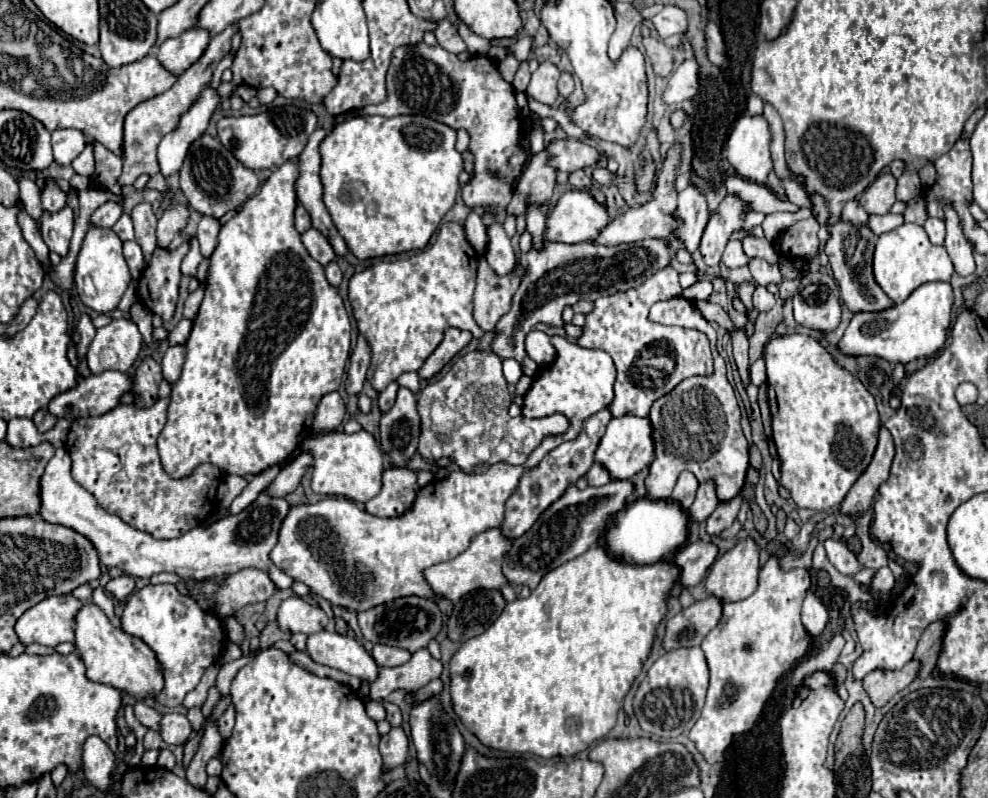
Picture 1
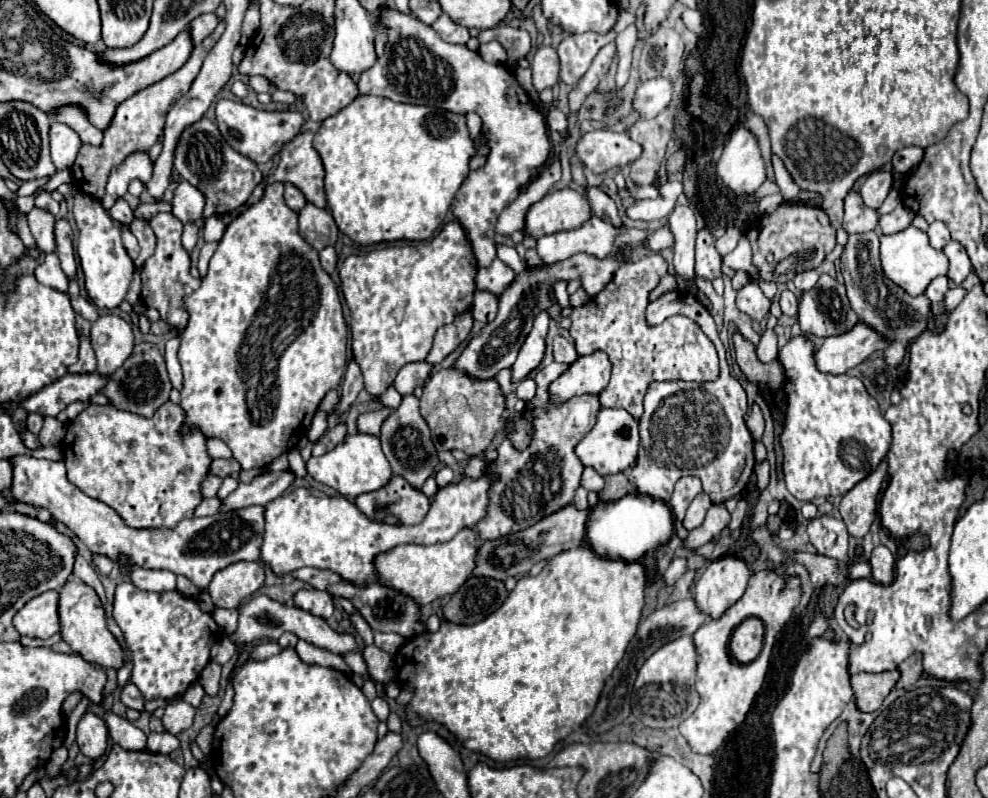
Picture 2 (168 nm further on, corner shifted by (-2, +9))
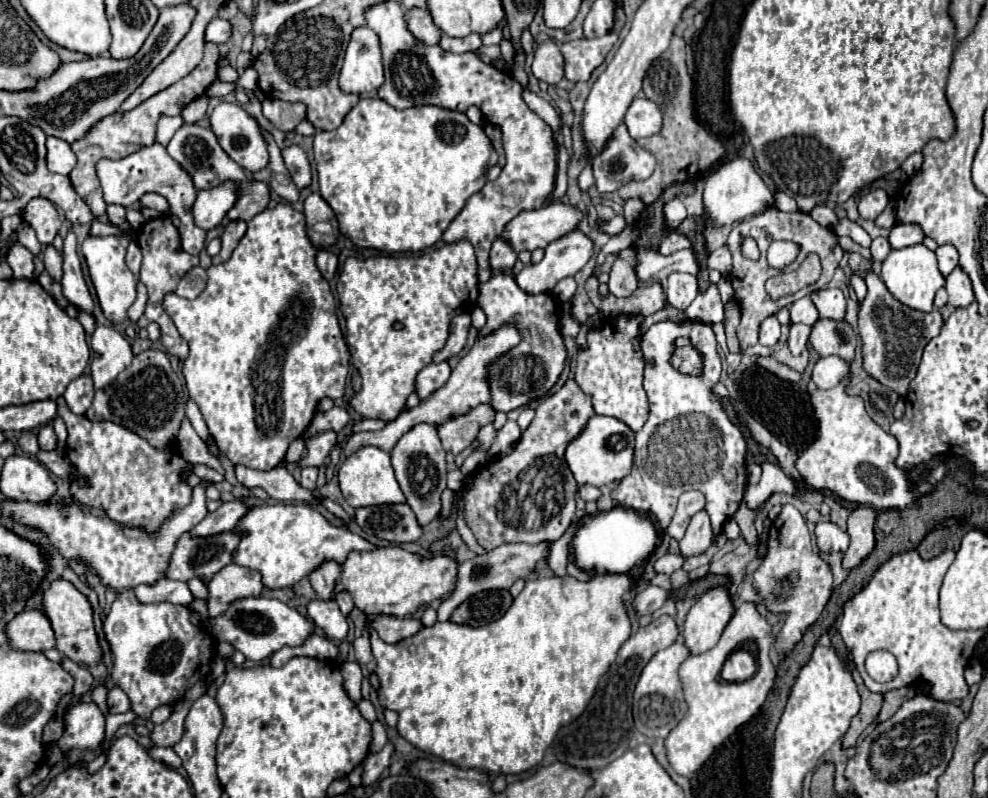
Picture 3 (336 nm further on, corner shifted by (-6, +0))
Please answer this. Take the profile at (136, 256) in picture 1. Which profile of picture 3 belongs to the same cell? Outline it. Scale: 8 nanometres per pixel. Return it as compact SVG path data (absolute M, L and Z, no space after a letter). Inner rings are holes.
M135 241L129 243L127 247L127 267L137 275L139 273L139 267L141 267L141 249Z

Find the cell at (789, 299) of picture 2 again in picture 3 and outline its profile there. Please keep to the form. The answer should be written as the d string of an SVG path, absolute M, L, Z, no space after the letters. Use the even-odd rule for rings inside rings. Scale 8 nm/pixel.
M797 323L797 325L791 327L791 333L789 333L789 351L791 351L791 355L797 357L805 351L809 333L811 333L811 327L807 327L803 323Z

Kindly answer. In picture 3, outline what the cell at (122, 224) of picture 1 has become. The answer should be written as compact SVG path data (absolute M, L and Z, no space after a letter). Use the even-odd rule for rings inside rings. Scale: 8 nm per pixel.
M107 205L107 217L109 217L109 223L119 229L125 227L125 223L127 223L125 207L121 207L121 205Z

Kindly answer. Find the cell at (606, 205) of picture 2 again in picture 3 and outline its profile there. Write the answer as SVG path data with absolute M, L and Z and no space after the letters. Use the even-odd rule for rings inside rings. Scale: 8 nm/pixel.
M631 247L619 251L619 259L613 263L609 291L615 297L629 297L637 289L635 273L631 273Z

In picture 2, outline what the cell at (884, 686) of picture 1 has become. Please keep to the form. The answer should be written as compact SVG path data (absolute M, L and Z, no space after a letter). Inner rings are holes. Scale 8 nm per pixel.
M891 670L891 672L881 672L881 674L855 674L851 678L851 688L855 690L857 706L865 712L875 712L881 708L883 700L887 694L895 688L901 672Z

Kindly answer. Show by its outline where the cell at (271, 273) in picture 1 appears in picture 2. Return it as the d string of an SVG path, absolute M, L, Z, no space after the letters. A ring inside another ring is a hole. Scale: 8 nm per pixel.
M283 182L267 184L265 192L263 192L263 198L259 202L255 202L253 206L249 206L247 210L243 210L227 226L227 230L225 230L225 234L223 234L223 238L219 242L219 248L217 248L217 252L213 254L213 258L209 262L207 276L201 280L199 290L195 290L185 300L185 308L189 312L189 322L187 322L187 328L185 328L183 336L181 336L181 348L179 348L179 362L181 362L181 368L183 368L183 388L181 388L179 406L185 412L185 422L179 428L179 436L187 436L189 432L201 432L207 438L223 440L231 448L233 458L241 464L243 470L265 468L275 458L279 458L281 454L293 450L297 446L297 442L307 434L321 398L325 396L327 390L339 386L339 382L341 382L341 378L345 374L345 366L347 366L347 354L345 354L345 348L347 348L347 324L345 324L345 318L343 318L343 306L341 306L341 300L339 300L337 284L321 268L317 250L311 248L301 238L299 224L297 224L297 214L285 204L283 192L285 192Z

